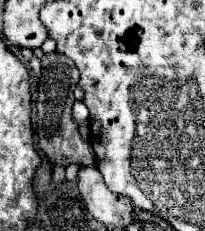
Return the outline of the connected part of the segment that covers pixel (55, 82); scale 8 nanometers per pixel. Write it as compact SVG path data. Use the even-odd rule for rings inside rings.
M60 52L44 54L42 58L42 74L38 82L38 98L36 98L36 108L38 108L38 130L36 130L36 142L38 148L52 160L52 164L94 164L96 154L90 146L90 142L82 140L78 134L78 124L72 118L72 104L74 104L74 90L78 86L78 68L76 64L68 58L62 56Z

